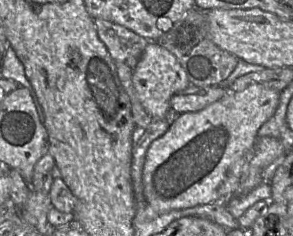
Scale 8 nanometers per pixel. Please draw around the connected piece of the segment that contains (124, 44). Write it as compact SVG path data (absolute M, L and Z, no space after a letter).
M95 18L94 19L94 25L96 27L99 39L105 44L105 46L106 46L109 54L111 55L112 59L115 62L125 63L126 65L128 65L132 69L134 69L136 67L136 65L137 65L140 57L142 56L146 46L148 45L148 43L149 42L155 42L155 41L147 40L146 38L136 34L135 32L129 30L128 28L126 28L122 25L119 25L119 24L116 24L116 23L113 23L113 22L104 20L104 19Z

